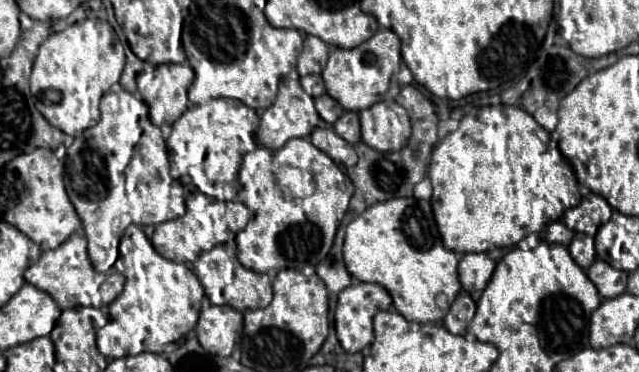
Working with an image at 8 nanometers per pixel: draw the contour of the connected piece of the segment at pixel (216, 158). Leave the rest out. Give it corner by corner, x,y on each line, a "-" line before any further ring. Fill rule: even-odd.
216,98
198,106
190,106
172,124
172,134
166,140
170,150
170,175
182,184
191,183
197,186
200,192
216,200
234,200
242,158
246,152
252,152
256,148
256,128
259,125
256,112
257,110
248,108
240,100
232,100
232,98
-
186,176
188,180
180,180

